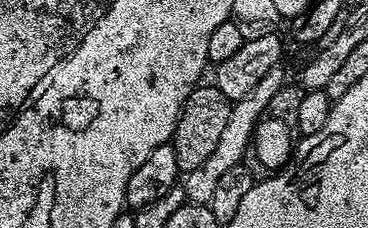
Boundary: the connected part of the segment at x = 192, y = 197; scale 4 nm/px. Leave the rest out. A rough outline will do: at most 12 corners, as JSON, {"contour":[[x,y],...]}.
{"contour":[[271,70],[231,103],[214,152],[183,175],[184,197],[209,205],[218,180],[245,161],[270,96],[286,84]]}

